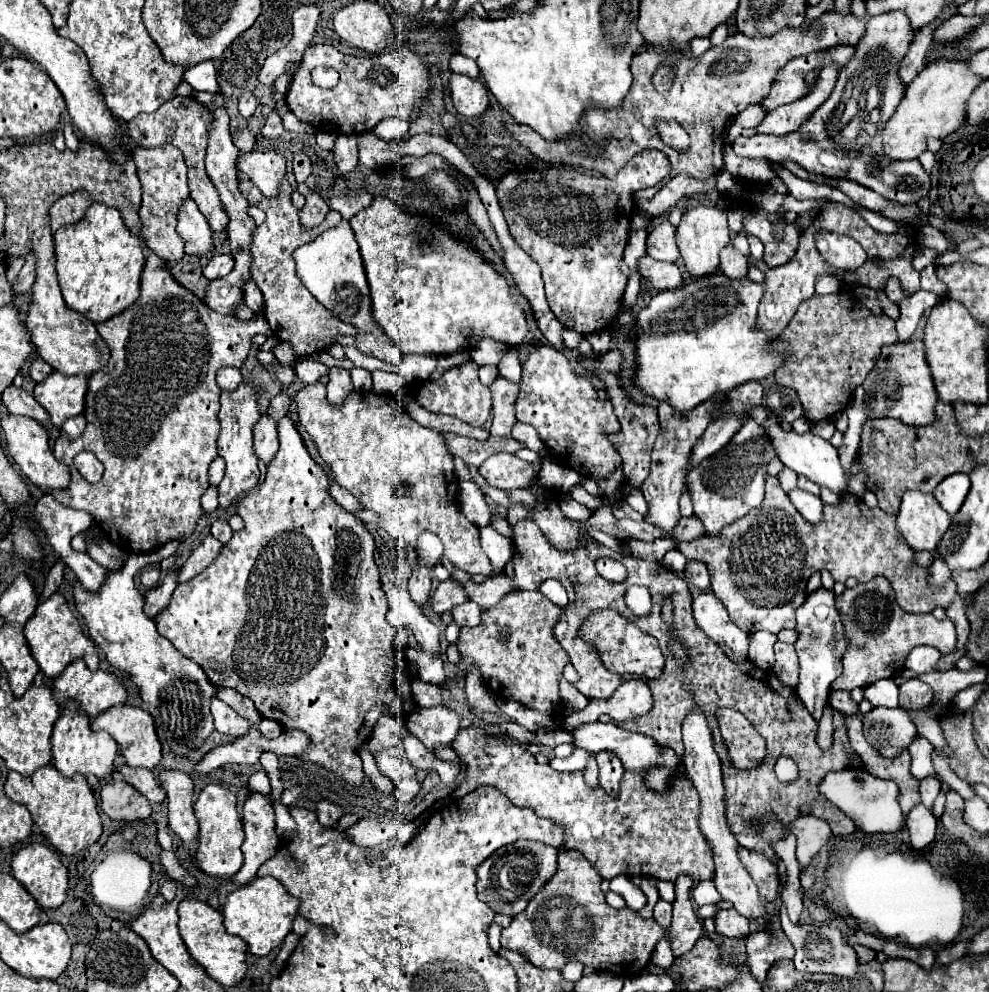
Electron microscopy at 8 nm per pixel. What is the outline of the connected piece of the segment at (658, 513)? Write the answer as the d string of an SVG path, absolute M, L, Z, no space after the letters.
M707 400L703 404L699 404L697 408L689 410L689 412L681 412L675 410L671 404L667 402L659 402L659 422L661 422L661 430L659 436L655 440L653 452L651 452L651 474L649 478L641 484L641 492L647 500L647 516L645 520L659 528L663 538L673 540L673 530L681 518L679 514L679 498L683 492L683 478L685 478L685 468L687 468L687 458L691 454L691 448L695 446L695 442L701 438L701 434L705 432L707 424L709 424L709 410L713 410L713 400Z

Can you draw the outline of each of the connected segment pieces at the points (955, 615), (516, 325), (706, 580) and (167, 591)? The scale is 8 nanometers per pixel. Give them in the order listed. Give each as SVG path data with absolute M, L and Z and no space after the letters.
M959 596L953 600L953 604L949 606L947 610L947 616L951 618L951 622L955 624L957 628L957 648L963 648L965 642L967 642L967 636L969 636L969 620L965 616L965 608L959 600Z
M375 196L369 208L351 218L351 226L361 248L371 290L371 318L403 354L447 356L457 350L465 350L465 346L473 348L483 338L491 338L507 346L519 346L523 342L529 330L525 312L511 296L507 280L485 260L483 252L475 250L465 238L445 230L437 218L403 212L391 198Z
M689 560L687 568L685 568L685 580L701 590L707 590L711 584L711 574L705 562L697 562L697 560Z
M171 572L171 574L167 574L167 576L163 578L163 582L161 582L157 588L147 590L147 592L143 594L143 598L145 598L145 608L143 608L145 614L155 620L157 614L161 614L161 612L169 606L171 594L173 594L175 588L177 588L177 574Z

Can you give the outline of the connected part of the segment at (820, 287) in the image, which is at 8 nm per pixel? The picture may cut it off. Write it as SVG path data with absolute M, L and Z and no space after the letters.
M821 276L815 288L817 288L817 294L833 294L841 290L841 282L837 282L837 278L833 276Z

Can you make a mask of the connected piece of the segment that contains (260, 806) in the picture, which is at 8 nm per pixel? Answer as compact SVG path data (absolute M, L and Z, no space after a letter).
M247 788L247 798L243 802L241 816L247 836L241 847L245 854L245 864L231 878L231 882L245 886L253 878L257 878L257 870L261 864L275 854L277 846L280 846L280 839L275 830L275 812L265 794Z

